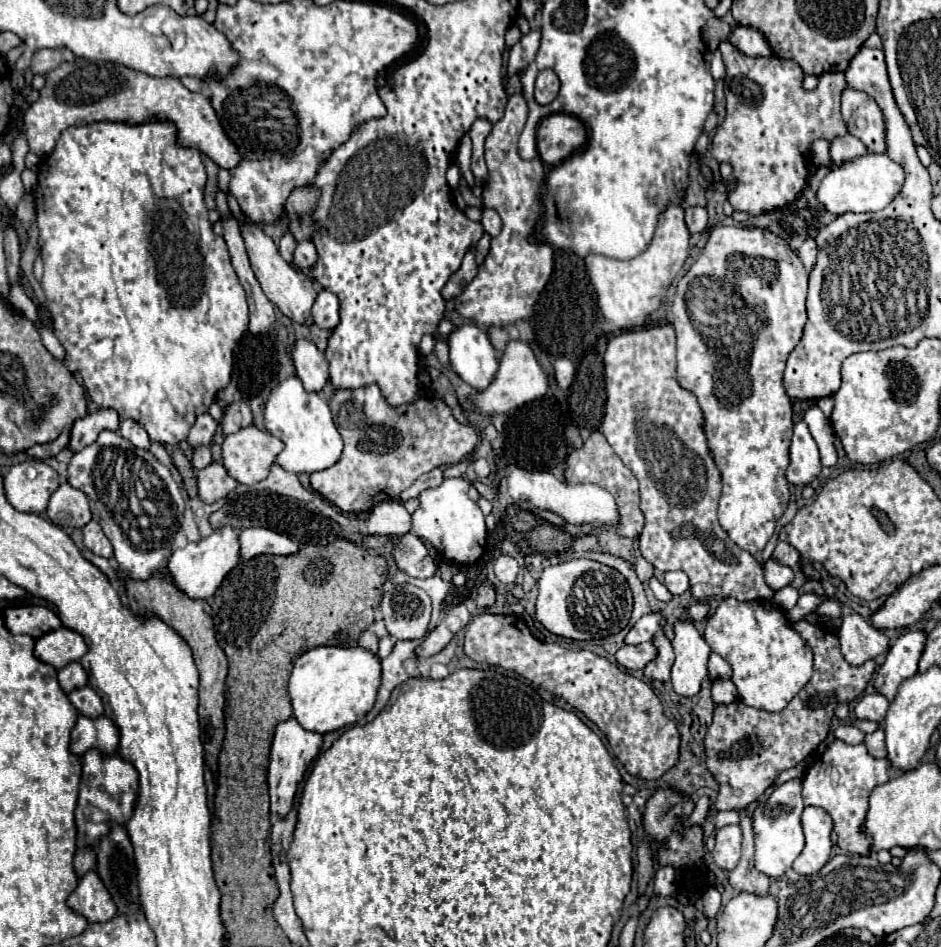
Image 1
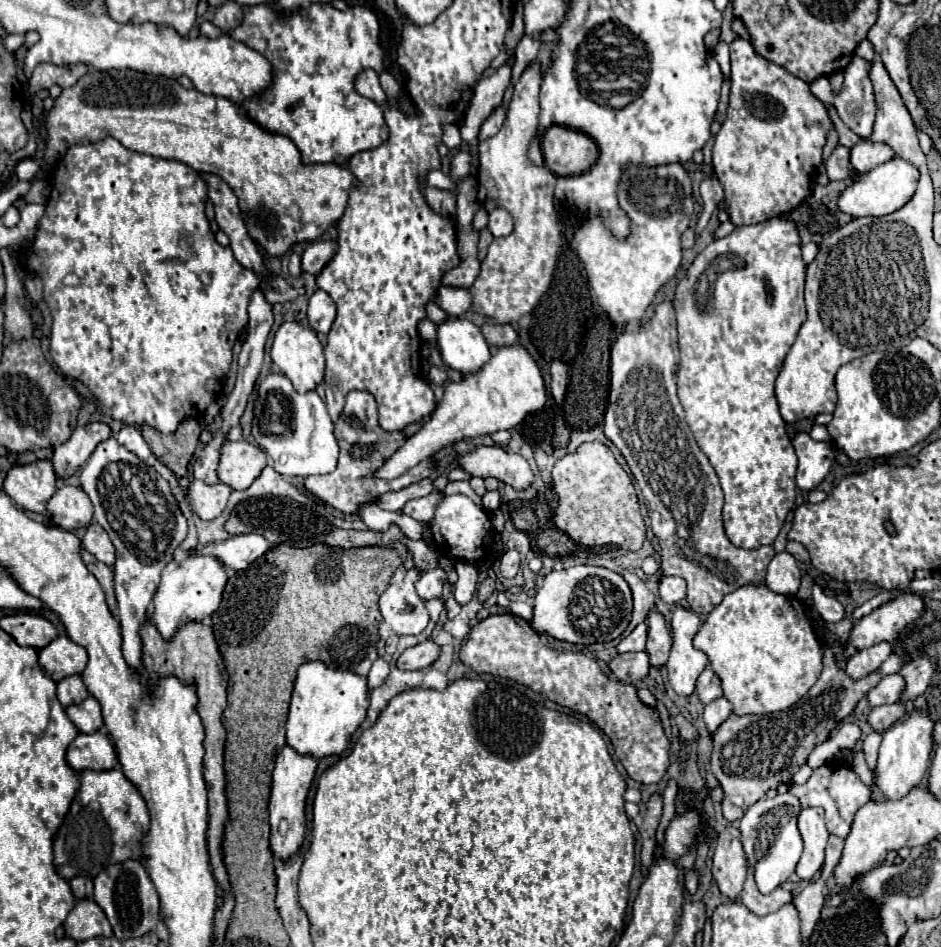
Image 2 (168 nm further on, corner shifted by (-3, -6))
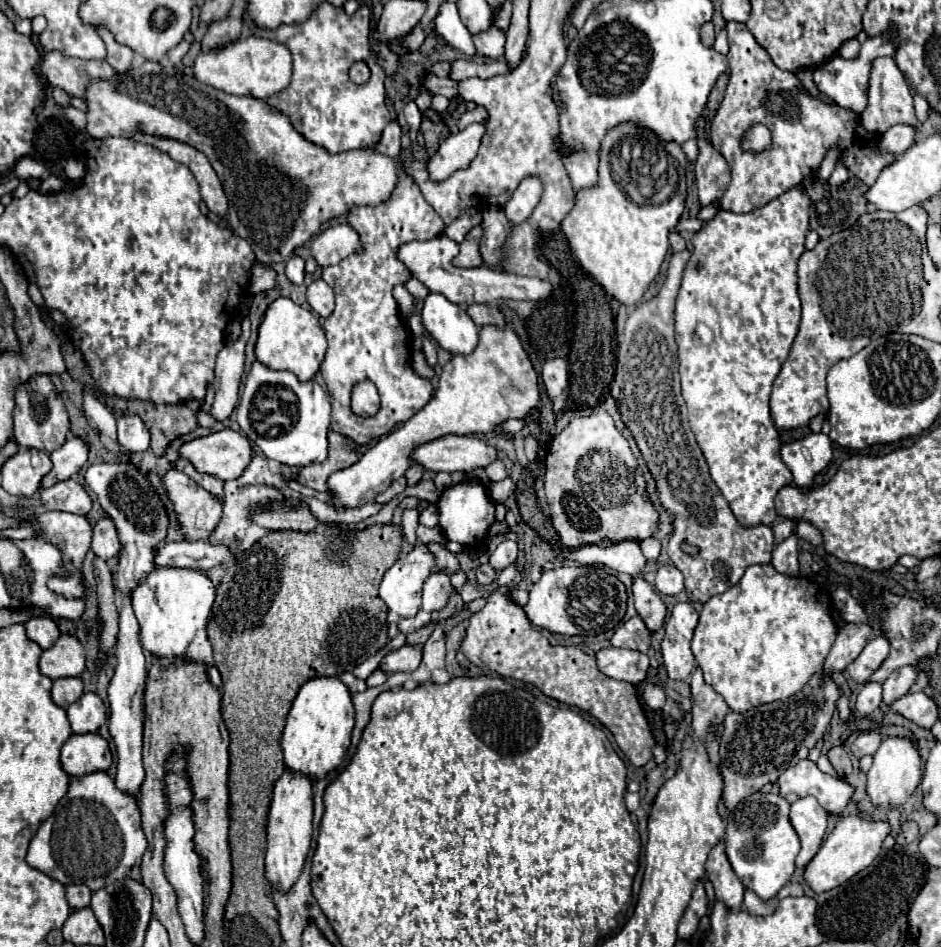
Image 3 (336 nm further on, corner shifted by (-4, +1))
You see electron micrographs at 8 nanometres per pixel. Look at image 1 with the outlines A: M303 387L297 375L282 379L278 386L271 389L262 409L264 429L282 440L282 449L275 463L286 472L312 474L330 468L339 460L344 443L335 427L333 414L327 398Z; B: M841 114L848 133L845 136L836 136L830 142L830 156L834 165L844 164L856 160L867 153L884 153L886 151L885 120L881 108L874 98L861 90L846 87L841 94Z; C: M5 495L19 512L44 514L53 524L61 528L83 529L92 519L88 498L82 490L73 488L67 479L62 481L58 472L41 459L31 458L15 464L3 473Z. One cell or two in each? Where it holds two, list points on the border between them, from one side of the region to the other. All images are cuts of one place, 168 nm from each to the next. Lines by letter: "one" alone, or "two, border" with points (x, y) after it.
A: one
B: two, border (847, 133), (858, 137), (869, 152)
C: two, border (61, 480), (59, 485), (50, 494), (44, 514)

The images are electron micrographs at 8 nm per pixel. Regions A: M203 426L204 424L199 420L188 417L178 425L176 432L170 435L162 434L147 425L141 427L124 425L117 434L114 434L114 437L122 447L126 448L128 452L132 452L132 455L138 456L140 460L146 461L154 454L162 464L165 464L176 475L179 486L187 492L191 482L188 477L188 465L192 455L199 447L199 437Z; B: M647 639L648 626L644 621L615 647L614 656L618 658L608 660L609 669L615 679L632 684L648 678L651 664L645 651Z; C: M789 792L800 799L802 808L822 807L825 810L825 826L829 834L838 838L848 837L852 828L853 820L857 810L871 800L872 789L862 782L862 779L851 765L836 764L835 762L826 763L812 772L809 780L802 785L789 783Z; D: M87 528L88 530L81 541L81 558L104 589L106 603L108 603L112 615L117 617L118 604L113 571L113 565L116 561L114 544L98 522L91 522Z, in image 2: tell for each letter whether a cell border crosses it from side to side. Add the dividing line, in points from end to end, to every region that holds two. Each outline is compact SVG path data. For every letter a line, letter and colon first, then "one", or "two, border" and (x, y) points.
A: two, border (141, 427), (140, 431), (143, 439), (153, 453)
B: two, border (644, 651), (630, 651), (616, 653)
C: one
D: two, border (82, 548), (85, 548), (100, 561), (112, 567)

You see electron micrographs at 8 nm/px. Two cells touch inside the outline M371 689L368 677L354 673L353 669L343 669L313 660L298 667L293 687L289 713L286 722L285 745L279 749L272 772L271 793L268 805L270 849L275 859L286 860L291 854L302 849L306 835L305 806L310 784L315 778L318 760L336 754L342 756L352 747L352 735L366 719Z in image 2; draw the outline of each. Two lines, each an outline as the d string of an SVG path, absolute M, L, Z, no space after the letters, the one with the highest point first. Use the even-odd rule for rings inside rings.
M313 660L298 667L293 687L289 713L286 722L285 743L300 754L321 759L324 756L336 754L342 756L352 747L352 735L366 719L369 708L371 689L368 687L368 677L354 673L353 669L343 669Z
M284 747L279 749L276 756L274 770L272 772L271 793L268 805L270 831L270 849L275 859L286 860L291 854L302 849L302 842L306 835L306 813L305 806L310 784L315 778L318 766L317 758L314 756L300 754L294 748Z

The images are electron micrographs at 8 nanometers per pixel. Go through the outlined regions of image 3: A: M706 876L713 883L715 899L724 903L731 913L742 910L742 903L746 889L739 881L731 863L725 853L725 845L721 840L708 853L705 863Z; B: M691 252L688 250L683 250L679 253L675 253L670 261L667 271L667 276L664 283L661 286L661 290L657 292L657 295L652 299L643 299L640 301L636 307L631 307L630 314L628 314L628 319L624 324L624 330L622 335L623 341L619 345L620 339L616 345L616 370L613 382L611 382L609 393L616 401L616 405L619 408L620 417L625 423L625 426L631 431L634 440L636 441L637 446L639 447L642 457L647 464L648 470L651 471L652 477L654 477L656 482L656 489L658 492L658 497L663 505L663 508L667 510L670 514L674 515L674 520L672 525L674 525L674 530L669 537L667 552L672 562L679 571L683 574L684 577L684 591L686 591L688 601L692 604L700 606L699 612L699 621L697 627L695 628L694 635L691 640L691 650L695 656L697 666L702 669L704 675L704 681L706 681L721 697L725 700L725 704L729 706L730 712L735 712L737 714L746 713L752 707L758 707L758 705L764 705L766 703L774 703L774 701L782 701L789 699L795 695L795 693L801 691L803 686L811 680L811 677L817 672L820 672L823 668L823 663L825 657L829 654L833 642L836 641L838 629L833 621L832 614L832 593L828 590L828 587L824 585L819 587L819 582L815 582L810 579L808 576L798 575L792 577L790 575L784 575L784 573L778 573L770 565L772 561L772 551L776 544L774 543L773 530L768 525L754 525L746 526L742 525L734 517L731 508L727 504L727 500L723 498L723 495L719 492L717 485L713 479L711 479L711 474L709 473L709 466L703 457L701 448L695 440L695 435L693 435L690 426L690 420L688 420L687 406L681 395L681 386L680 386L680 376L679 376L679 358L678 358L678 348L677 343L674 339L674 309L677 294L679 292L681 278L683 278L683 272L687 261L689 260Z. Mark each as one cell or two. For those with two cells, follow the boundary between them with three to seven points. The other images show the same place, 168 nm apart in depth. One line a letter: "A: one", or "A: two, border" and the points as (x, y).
A: one
B: two, border (769, 564), (752, 564), (735, 584), (718, 594), (714, 594), (699, 605)

